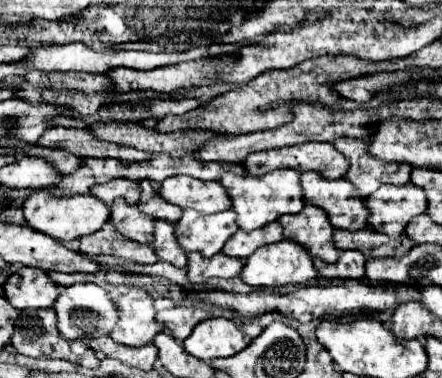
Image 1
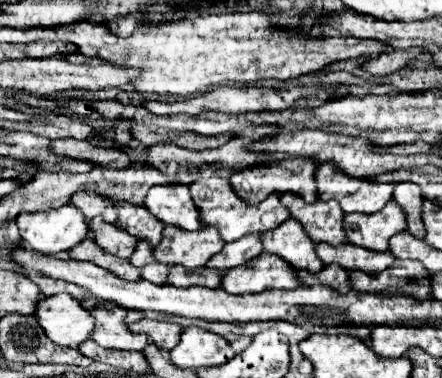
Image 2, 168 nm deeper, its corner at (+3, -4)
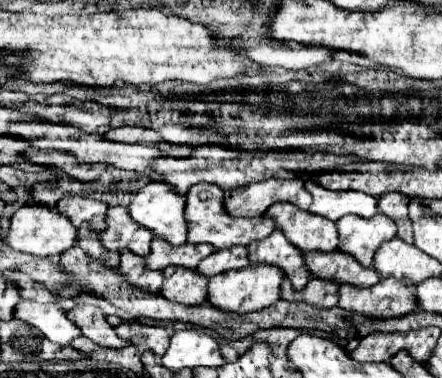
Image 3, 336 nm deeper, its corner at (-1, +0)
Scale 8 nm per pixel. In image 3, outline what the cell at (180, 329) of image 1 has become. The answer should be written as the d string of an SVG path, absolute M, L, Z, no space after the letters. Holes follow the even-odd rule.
M138 320L122 322L120 326L116 326L116 334L120 334L120 338L128 338L128 342L132 346L138 346L140 350L148 348L154 356L162 356L166 352L170 338L170 332L166 328L146 326Z

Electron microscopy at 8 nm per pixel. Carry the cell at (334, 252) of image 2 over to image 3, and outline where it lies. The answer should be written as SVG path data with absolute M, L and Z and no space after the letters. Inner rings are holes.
M338 250L328 254L308 252L304 254L304 266L308 266L310 278L328 282L334 280L338 284L350 284L356 288L370 288L380 282L380 274L376 274L376 270L362 268L352 256Z

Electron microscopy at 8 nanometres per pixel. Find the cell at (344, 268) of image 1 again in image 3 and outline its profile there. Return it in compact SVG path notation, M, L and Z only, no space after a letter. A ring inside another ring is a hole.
M312 278L302 292L294 292L290 282L286 280L280 286L280 298L286 302L304 302L316 308L334 308L338 304L336 290L338 290L336 282L324 282L324 280Z

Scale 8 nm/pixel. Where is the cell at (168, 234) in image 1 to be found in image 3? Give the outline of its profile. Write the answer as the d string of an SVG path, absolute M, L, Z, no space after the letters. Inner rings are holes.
M128 250L120 252L120 266L118 266L118 274L124 276L124 280L134 286L140 288L144 292L150 294L158 294L160 286L162 286L162 272L158 270L148 270L144 266L144 258L138 258L134 254L130 254Z

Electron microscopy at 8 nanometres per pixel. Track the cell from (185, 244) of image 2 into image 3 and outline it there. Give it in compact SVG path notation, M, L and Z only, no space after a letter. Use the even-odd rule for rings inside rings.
M154 238L150 244L150 254L146 256L146 266L150 270L164 270L166 266L180 266L180 268L196 268L198 262L210 256L216 248L208 244L182 244L170 246L168 242Z

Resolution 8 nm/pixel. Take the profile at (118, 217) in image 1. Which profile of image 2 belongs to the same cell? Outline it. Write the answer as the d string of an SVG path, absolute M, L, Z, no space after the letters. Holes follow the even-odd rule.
M102 218L90 220L90 238L100 248L104 248L110 254L116 254L118 258L130 258L138 240L132 238L130 234L124 234L124 230L116 230L114 224L104 222Z

